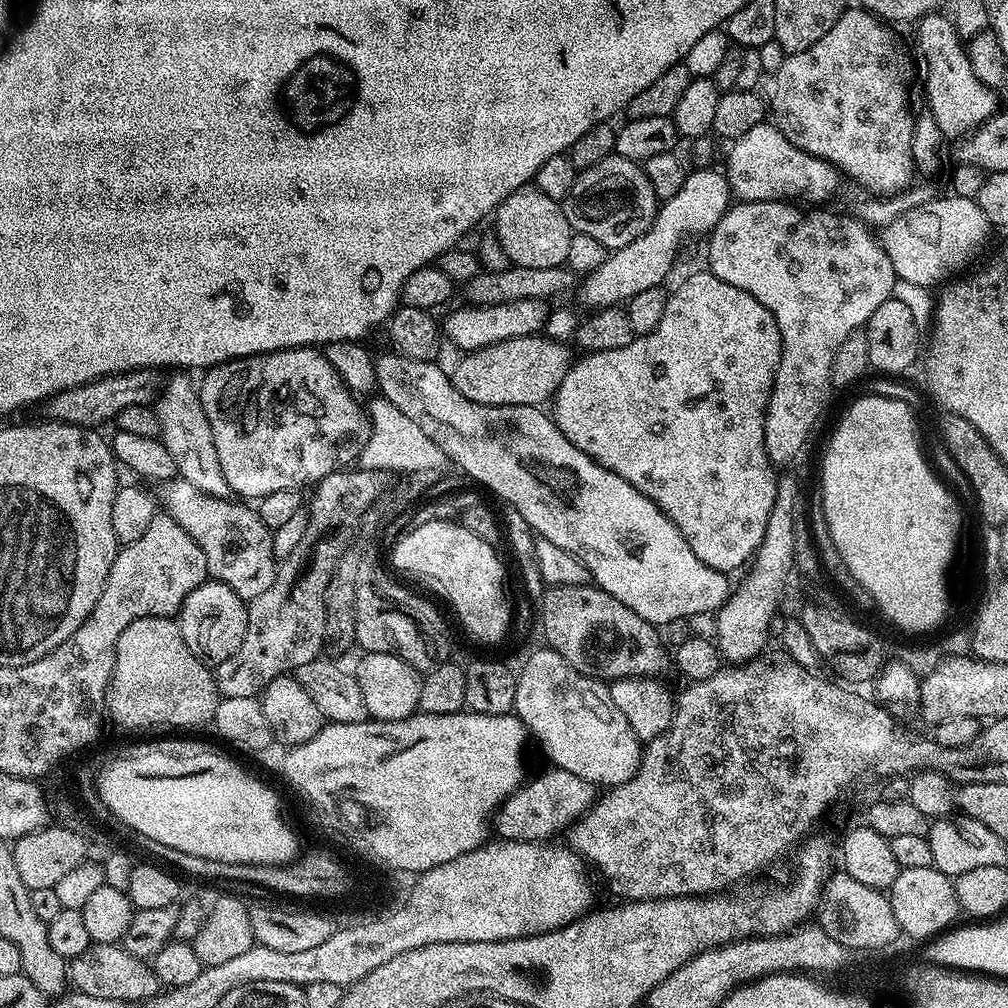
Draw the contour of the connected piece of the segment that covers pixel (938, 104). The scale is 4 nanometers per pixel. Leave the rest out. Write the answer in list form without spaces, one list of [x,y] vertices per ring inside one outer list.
[[[947,15],[924,16],[917,28],[920,29],[916,32],[916,40],[920,43],[920,56],[928,75],[924,80],[924,88],[928,91],[926,107],[932,111],[934,122],[938,122],[938,130],[942,130],[945,138],[962,138],[994,115],[998,108],[997,93],[974,78],[968,49]]]

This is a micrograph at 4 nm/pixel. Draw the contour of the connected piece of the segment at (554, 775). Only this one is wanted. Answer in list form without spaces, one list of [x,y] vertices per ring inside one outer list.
[[[548,766],[533,780],[525,779],[501,802],[494,813],[495,835],[502,840],[549,841],[555,832],[562,832],[579,820],[592,807],[597,796],[597,785],[586,782],[586,778],[578,778],[578,774],[570,774],[570,770]]]

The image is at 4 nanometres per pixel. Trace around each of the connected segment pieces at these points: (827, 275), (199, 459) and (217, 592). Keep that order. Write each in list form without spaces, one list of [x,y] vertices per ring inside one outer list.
[[[783,200],[733,203],[727,214],[712,227],[711,233],[707,237],[707,240],[709,239],[707,267],[718,278],[722,278],[722,282],[730,282],[730,286],[738,286],[738,290],[746,290],[746,294],[758,298],[758,302],[762,302],[762,306],[766,306],[766,310],[770,310],[770,314],[774,314],[776,325],[780,331],[784,349],[780,355],[774,386],[768,399],[768,413],[764,415],[766,454],[776,466],[790,463],[803,450],[804,443],[807,442],[808,435],[812,432],[812,427],[819,422],[820,415],[823,414],[824,407],[828,404],[828,395],[833,395],[830,370],[834,362],[834,354],[838,354],[838,346],[842,346],[842,342],[846,342],[846,338],[850,338],[850,334],[861,331],[867,325],[870,314],[874,314],[874,310],[878,310],[878,306],[882,306],[882,302],[893,299],[892,291],[897,280],[894,266],[890,266],[890,258],[886,256],[886,250],[878,239],[877,233],[861,220],[857,220],[855,215],[843,216],[840,212],[808,212],[805,216],[800,216],[800,212],[795,206],[795,203]]]
[[[169,383],[154,407],[160,423],[158,439],[170,450],[179,479],[211,496],[231,497],[232,487],[226,482],[226,474],[222,474],[222,462],[218,462],[218,450],[214,450],[210,418],[206,418],[206,410],[202,410],[197,385]]]
[[[209,579],[186,598],[178,613],[178,623],[182,638],[186,638],[186,646],[190,646],[190,650],[194,650],[194,654],[205,664],[215,666],[238,654],[238,646],[242,646],[242,638],[246,638],[248,604],[241,596],[234,594],[230,586]]]

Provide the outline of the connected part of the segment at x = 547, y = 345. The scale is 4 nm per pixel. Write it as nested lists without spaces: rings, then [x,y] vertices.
[[[543,334],[510,338],[476,352],[461,355],[456,369],[451,369],[452,384],[470,402],[486,406],[535,404],[544,406],[555,397],[562,378],[570,367],[567,343],[550,340]]]

